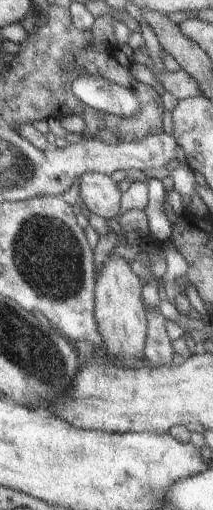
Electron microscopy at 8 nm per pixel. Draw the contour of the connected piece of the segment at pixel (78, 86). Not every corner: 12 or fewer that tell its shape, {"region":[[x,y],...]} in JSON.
{"region":[[79,74],[71,90],[90,108],[127,117],[138,110],[129,89]]}

